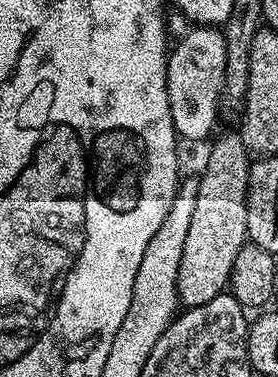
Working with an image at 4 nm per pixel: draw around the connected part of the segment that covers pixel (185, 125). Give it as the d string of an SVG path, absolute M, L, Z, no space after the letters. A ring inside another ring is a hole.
M196 27L171 50L168 58L168 98L177 138L204 141L213 136L216 112L222 106L226 51L224 35L216 27ZM212 133L212 134L211 134Z

